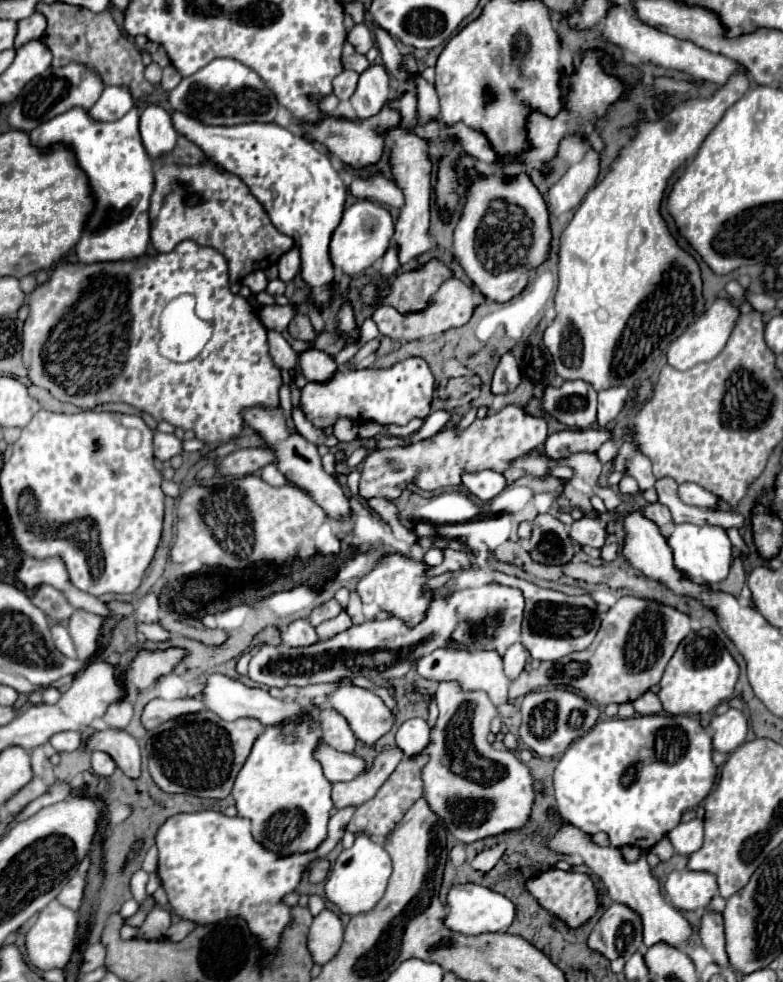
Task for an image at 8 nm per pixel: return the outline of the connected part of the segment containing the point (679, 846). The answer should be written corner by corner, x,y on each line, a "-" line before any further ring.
692,819
688,823
678,823
670,833
668,839
674,845
674,851
678,855
690,855
694,851
698,851
702,847
702,821
700,819

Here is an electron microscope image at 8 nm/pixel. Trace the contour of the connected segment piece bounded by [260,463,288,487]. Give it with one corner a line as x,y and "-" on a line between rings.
274,463
266,465
266,467
260,471
260,477
262,477
266,483
274,485
274,487
280,487
280,485
286,485
286,483
288,483
288,481
286,481
286,477
278,471
278,467
276,467

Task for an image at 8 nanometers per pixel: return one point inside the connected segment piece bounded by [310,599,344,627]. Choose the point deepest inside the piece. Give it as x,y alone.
329,610

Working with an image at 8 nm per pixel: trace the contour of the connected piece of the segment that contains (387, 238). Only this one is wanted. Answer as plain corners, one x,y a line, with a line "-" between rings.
368,199
356,201
354,205
344,209
344,217
332,235
330,257
332,257
334,267
344,271
350,277
364,273
386,253
386,249
392,241
392,235
394,235
394,221
388,213
388,209
376,205

